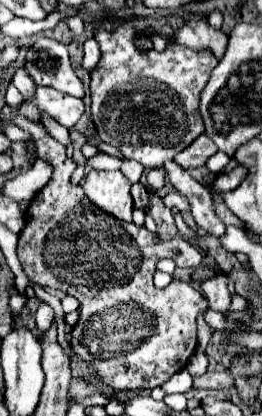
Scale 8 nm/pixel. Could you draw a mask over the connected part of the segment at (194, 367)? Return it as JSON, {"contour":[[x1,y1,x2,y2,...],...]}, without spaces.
{"contour":[[196,352,192,358,190,358,190,362,188,362,188,366,186,366,186,370,192,374,192,376,200,376,200,374,204,374,206,372,206,366,208,366,208,358,206,358,206,354,204,352]]}

